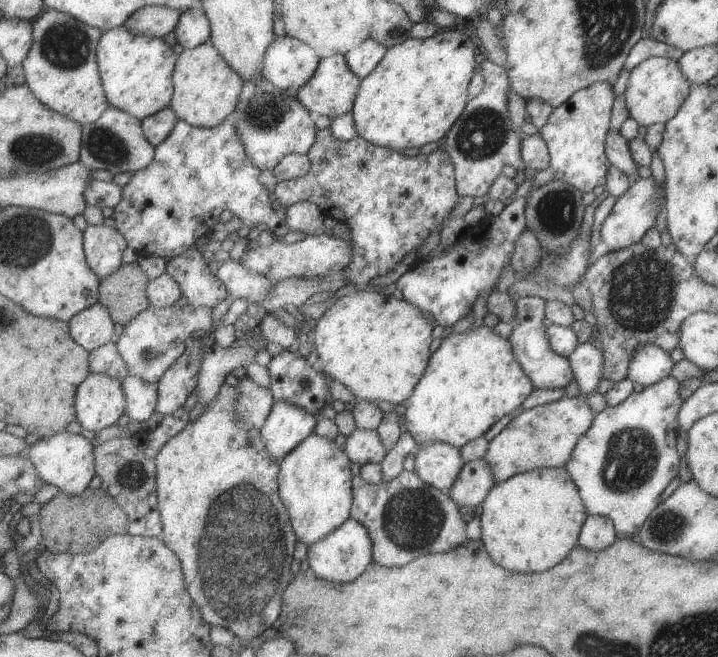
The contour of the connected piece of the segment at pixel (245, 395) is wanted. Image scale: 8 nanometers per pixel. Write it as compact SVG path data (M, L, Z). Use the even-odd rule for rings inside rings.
M249 377L242 379L237 387L240 388L236 406L238 417L241 417L250 429L262 429L276 402L273 391L270 388L261 388Z

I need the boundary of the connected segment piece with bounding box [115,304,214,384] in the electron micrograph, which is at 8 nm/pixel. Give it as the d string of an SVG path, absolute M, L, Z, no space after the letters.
M189 304L165 308L151 306L123 328L115 343L127 363L129 375L157 384L186 351L187 340L192 340L197 335L209 335L214 330L213 326L211 309L207 307L194 307Z

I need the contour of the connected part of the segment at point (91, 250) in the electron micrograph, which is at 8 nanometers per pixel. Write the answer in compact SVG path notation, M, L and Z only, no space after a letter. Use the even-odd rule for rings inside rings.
M88 225L84 231L86 257L100 278L108 277L123 265L127 240L117 228L106 225Z

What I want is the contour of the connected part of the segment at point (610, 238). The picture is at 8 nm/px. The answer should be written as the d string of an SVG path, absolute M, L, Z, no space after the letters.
M651 176L638 177L627 190L624 190L616 198L611 212L602 222L600 227L601 241L606 244L609 251L625 248L631 243L639 244L645 231L655 226L655 218L657 218L659 210L663 208L664 200L664 184L656 184Z

